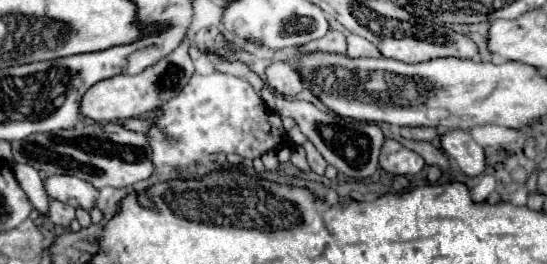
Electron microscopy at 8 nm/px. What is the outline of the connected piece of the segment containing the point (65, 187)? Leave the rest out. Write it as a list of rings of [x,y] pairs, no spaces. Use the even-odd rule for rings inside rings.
[[[48,176],[44,188],[50,198],[74,208],[82,206],[84,210],[90,210],[96,202],[96,188],[84,180],[76,180],[76,176]]]

